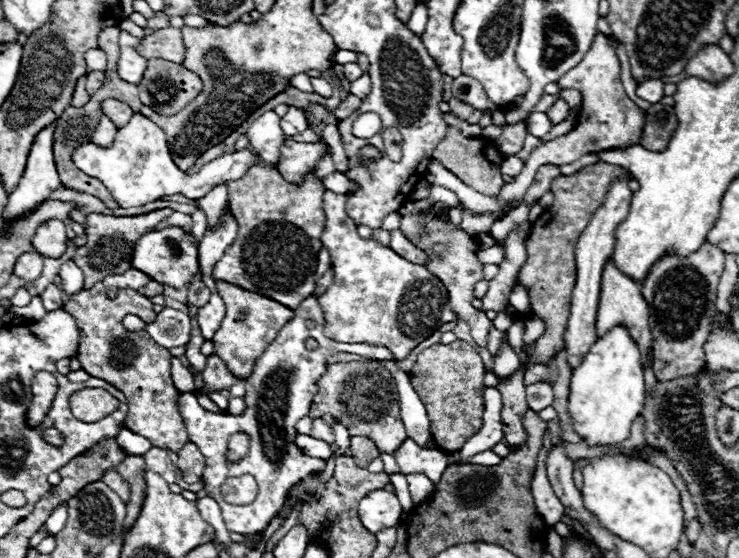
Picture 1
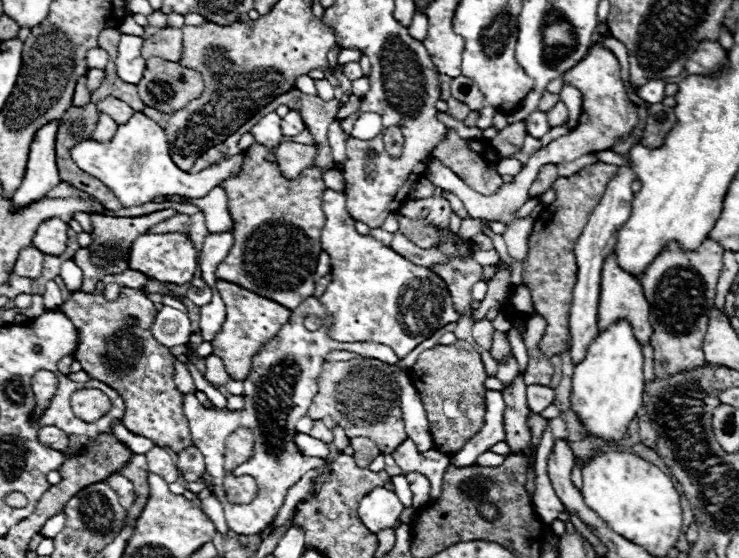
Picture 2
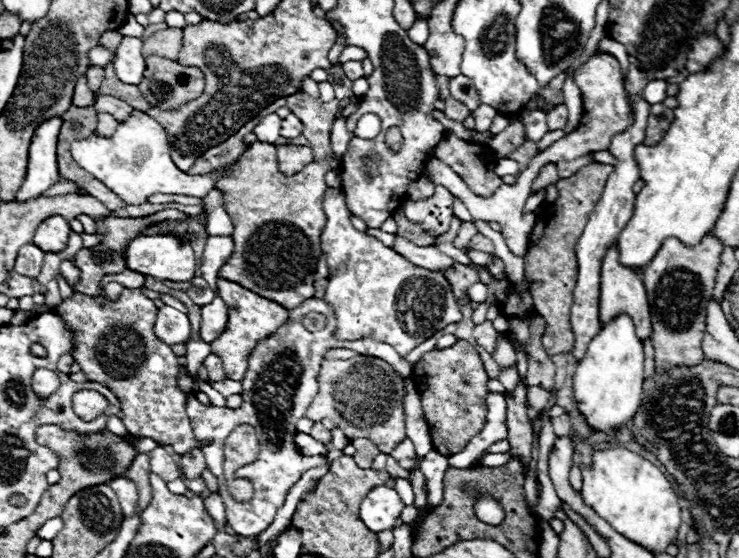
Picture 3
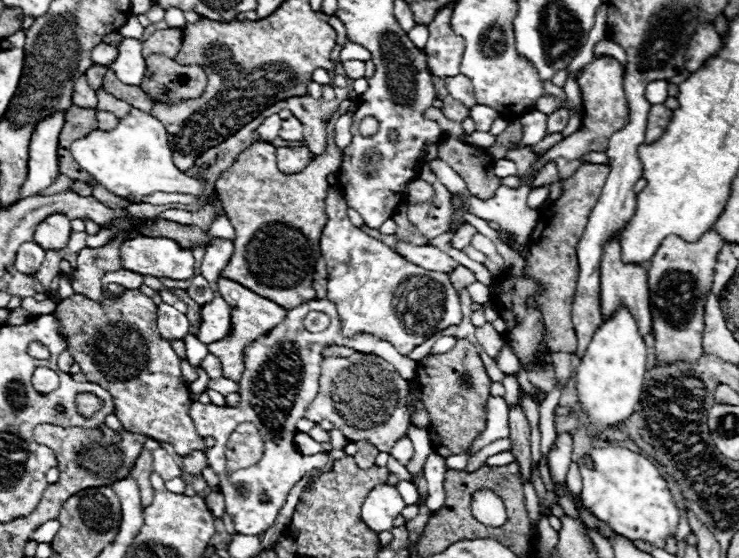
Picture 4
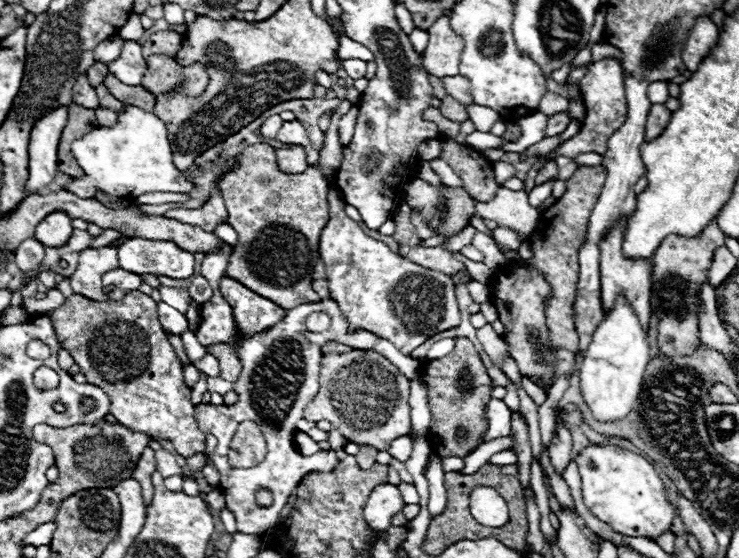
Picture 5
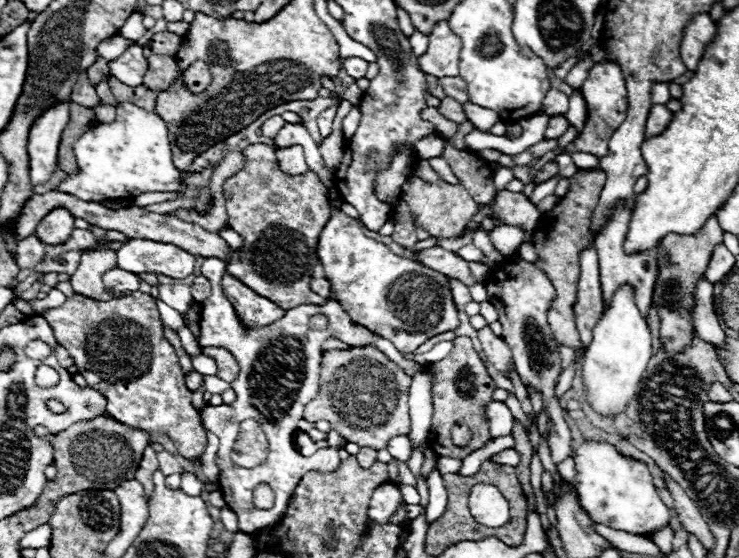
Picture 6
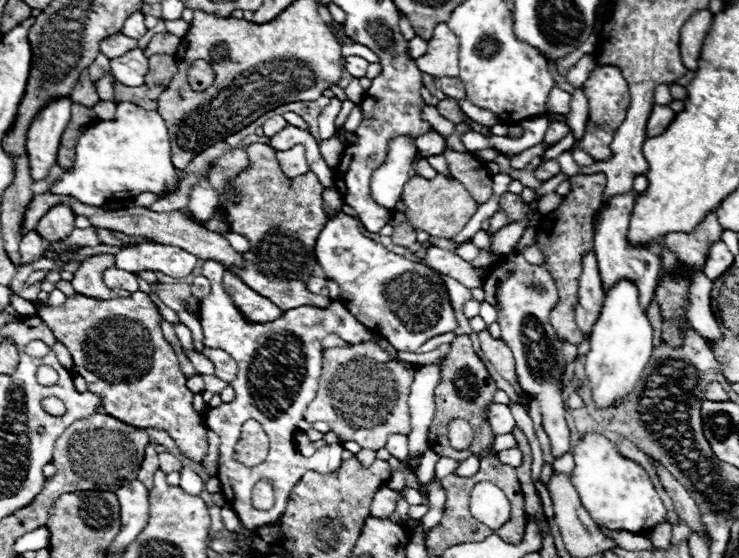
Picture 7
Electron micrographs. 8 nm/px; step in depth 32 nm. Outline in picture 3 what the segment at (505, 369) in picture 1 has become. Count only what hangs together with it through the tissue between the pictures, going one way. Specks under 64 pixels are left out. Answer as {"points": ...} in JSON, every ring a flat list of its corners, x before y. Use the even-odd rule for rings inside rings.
{"points":[[504,370,500,374,500,382,504,384,504,388,506,388,508,394,514,394,514,388,518,384,518,372,516,370]]}

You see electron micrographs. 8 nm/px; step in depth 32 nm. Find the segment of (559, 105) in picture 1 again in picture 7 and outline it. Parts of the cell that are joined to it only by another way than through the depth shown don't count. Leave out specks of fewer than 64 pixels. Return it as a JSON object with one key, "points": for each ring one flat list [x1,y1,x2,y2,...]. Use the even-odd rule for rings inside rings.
{"points":[[550,122,548,130,546,130,546,140,544,140,544,144,546,144,546,146,554,146,554,144,558,144,568,132,570,132,570,128,568,128,564,122]]}

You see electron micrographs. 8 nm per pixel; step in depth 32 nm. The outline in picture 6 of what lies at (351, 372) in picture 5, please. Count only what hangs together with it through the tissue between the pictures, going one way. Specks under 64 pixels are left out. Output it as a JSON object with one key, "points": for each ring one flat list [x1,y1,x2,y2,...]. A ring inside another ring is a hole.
{"points":[[362,346,348,350,328,350,322,358,320,372,320,390,318,396,306,406,304,418,308,422,326,420,332,430,356,442,358,446,370,446,374,450,386,448,392,436,410,432,410,414,408,414,408,388,412,378,384,352,374,346],[346,366,374,366,374,368,346,368],[338,400,338,402,332,402]]}

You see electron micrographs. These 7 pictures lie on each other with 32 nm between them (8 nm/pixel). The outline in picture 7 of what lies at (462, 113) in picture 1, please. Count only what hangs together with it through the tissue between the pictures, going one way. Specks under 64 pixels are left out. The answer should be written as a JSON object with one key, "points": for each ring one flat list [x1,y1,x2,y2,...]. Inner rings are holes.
{"points":[[446,98,446,100,438,102,436,108,438,108,440,116,444,116,446,120,450,120,450,122,454,122,454,124,460,124,460,122,462,122,462,110,460,110,460,106,458,106,456,100]]}

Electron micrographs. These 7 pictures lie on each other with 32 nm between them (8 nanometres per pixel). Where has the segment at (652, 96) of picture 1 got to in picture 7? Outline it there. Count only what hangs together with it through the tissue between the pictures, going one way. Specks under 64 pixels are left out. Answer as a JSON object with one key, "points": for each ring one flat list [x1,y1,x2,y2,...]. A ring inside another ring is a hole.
{"points":[[656,86,654,88,654,104,670,104,674,98,670,94,670,86]]}

